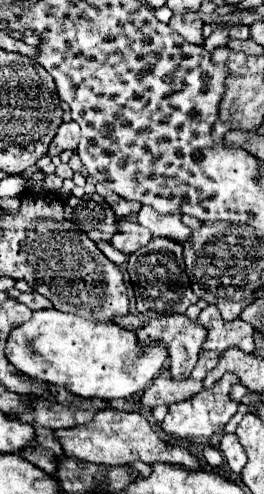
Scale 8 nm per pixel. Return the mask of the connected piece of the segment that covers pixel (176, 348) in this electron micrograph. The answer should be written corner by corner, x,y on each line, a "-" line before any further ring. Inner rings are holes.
170,314
170,316
166,316
166,322
162,322
162,320
150,320
146,326
142,326
140,330
136,330
136,336
138,336
140,344
152,344
156,340
164,340
168,344
168,354
172,358
172,362
170,362
172,378
174,380
182,380
184,376
188,376
192,372
192,368
198,362
198,352
202,348
206,330
196,320
190,320
186,314

